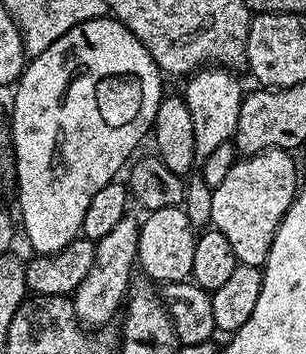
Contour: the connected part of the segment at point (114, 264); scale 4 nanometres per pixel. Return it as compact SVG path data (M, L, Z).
M128 216L120 220L120 224L116 224L116 228L108 232L108 236L104 236L96 243L94 247L96 260L92 264L92 272L88 272L88 276L72 296L74 314L83 327L96 330L96 327L108 323L117 310L119 313L135 277L133 274L136 274L139 225L137 217L134 219L134 216Z

